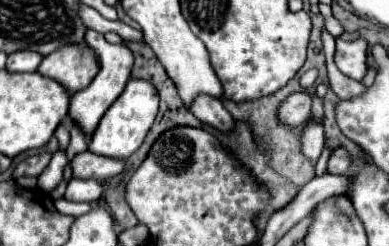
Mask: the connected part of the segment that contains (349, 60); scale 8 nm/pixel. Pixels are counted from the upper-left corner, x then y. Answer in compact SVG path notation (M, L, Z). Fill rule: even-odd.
M337 38L335 64L345 76L353 80L363 80L367 70L367 42L365 40L347 42L343 38Z

